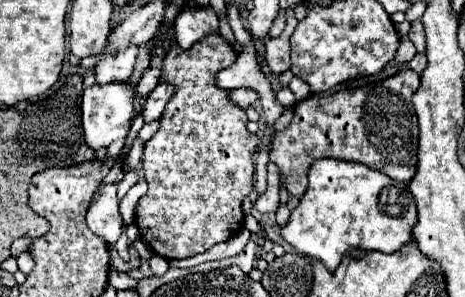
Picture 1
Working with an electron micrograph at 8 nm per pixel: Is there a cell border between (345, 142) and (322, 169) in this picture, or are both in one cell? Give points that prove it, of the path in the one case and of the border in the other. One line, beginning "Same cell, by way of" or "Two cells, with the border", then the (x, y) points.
Two cells, with the border (300, 199), (305, 195), (308, 188), (309, 170), (313, 162), (317, 160), (334, 158), (347, 162), (360, 162), (374, 170)

